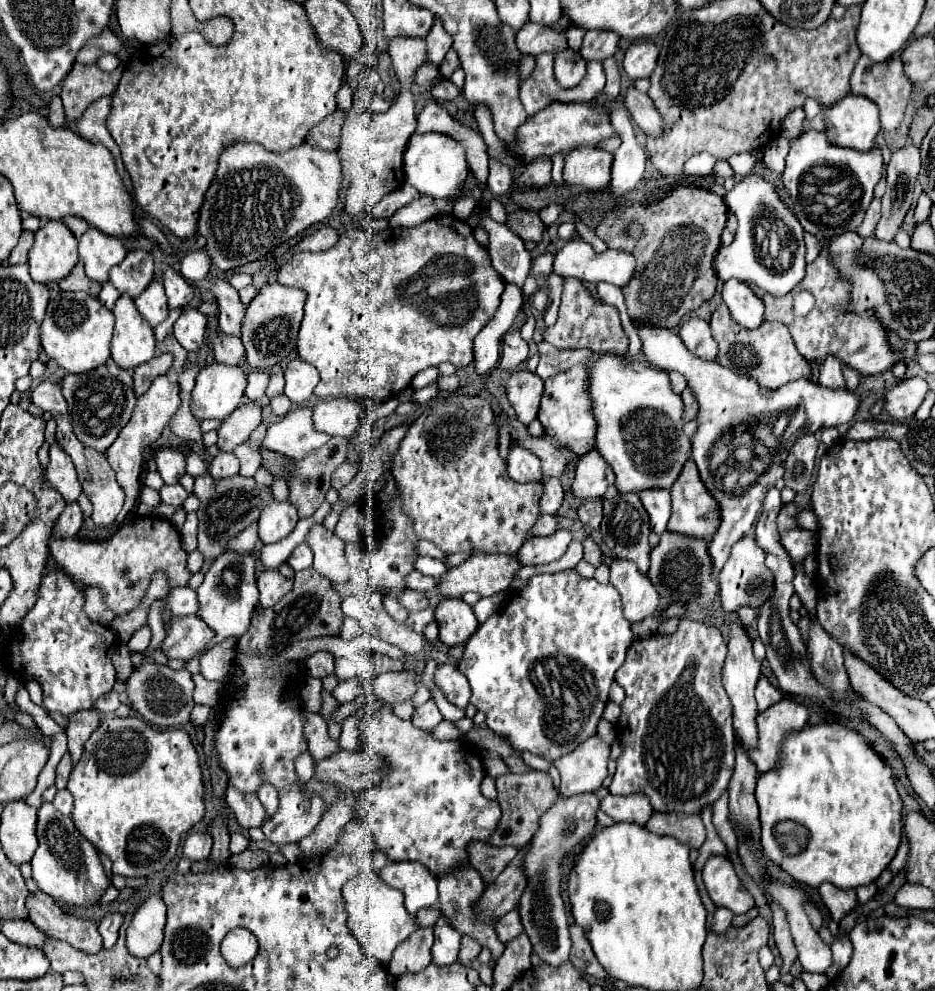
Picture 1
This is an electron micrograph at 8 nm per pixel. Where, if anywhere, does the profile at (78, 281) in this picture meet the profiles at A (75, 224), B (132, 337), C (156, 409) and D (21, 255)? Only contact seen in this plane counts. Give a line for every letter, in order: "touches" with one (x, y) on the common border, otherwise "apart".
A: apart
B: apart
C: apart
D: apart

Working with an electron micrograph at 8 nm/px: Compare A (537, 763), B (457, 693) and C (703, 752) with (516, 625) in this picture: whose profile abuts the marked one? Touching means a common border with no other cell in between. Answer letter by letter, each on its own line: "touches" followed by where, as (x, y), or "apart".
A: touches (537, 754)
B: touches (467, 680)
C: touches (624, 660)

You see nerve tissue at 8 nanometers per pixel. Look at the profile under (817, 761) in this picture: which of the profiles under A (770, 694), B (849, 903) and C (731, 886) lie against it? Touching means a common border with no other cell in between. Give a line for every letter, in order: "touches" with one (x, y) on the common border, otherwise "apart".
A: apart
B: touches (836, 886)
C: apart

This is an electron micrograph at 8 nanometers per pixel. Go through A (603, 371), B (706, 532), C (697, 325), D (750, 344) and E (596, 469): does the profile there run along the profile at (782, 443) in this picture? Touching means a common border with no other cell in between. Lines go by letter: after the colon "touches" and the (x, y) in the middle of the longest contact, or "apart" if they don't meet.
A: touches (659, 368)
B: touches (712, 495)
C: touches (689, 350)
D: touches (756, 380)
E: apart

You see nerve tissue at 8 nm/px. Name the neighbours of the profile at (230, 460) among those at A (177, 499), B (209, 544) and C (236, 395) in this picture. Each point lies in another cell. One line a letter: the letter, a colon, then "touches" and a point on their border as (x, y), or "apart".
A: apart
B: touches (221, 478)
C: apart

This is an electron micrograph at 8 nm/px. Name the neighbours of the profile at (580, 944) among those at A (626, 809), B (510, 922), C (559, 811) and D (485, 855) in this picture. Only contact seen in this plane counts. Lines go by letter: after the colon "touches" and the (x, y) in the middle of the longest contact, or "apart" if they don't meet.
A: apart
B: apart
C: touches (571, 942)
D: apart

